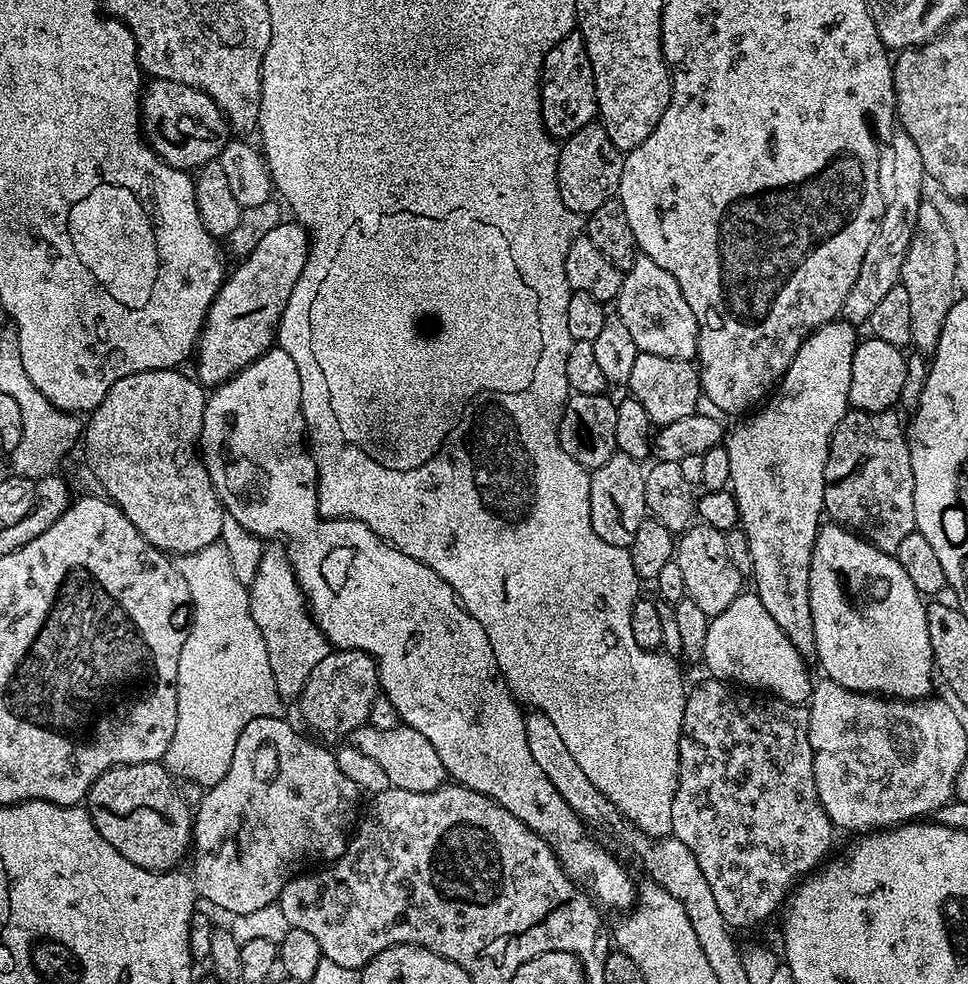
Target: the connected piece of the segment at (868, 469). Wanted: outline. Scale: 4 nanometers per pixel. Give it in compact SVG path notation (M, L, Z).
M849 410L842 422L832 435L832 441L828 447L828 457L826 458L826 470L824 471L824 511L829 521L843 524L845 528L861 535L874 547L883 552L896 553L898 545L906 539L906 534L916 531L916 519L914 518L914 470L910 466L910 450L908 449L908 437L905 425L900 425L899 411L889 410L887 412L862 412L859 410Z

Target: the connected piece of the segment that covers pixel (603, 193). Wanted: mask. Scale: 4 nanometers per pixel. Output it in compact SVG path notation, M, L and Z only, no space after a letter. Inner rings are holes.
M593 122L582 126L559 145L556 157L556 181L562 194L562 202L571 212L591 214L602 202L613 199L619 193L622 182L622 166L625 153L610 142L603 124Z

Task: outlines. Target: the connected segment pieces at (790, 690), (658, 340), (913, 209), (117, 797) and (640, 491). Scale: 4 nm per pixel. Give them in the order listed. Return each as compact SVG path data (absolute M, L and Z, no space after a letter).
M752 590L736 596L722 614L709 619L702 664L717 680L759 690L791 704L804 704L812 695L814 676L808 673L809 665Z
M637 255L631 268L624 272L614 307L615 315L626 322L626 330L630 330L637 352L662 354L662 358L679 360L695 357L700 327L694 318L694 310L690 310L686 298L682 298L682 290L678 282L674 282L674 274L662 270L662 266L649 256Z
M902 130L893 131L891 136L892 141L880 153L878 166L878 190L882 194L884 213L874 242L870 242L866 258L862 258L862 270L858 278L854 278L854 286L850 286L850 294L846 294L842 313L843 319L853 326L867 325L870 314L874 314L883 296L900 283L902 262L906 262L906 250L910 250L910 238L914 238L914 222L918 222L918 206L926 200L926 177L918 145Z
M163 763L119 764L90 786L86 807L98 834L134 866L151 872L175 869L192 846L193 809L183 800L177 781Z
M617 452L602 466L591 469L590 472L590 522L594 526L594 534L602 538L610 546L619 548L631 548L634 542L634 534L638 534L638 526L646 519L648 512L646 502L646 490L644 489L645 469L641 461L630 458L626 454Z

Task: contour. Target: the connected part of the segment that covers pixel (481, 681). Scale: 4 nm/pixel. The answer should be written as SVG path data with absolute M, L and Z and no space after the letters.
M279 346L269 348L253 364L247 364L231 380L227 380L224 384L215 385L211 389L204 405L204 429L200 435L202 459L210 478L214 482L214 490L218 494L221 504L224 505L227 515L232 516L237 525L253 537L273 536L276 539L273 541L285 540L283 543L286 545L288 561L292 563L296 580L300 584L300 589L304 591L304 599L311 611L312 619L322 630L324 637L328 639L329 645L333 649L353 648L354 650L362 650L374 657L376 669L380 675L380 692L386 698L390 698L394 710L398 710L401 721L407 727L418 730L418 734L426 734L426 738L430 738L434 750L438 750L438 758L442 758L445 773L455 783L464 784L468 788L486 794L492 800L497 800L503 808L510 810L528 828L537 832L556 851L556 857L560 859L560 865L564 867L568 877L587 889L597 905L603 906L605 909L607 909L606 907L631 909L635 905L638 895L637 885L632 885L627 870L594 837L588 836L589 829L584 821L568 805L566 798L562 798L562 794L558 794L558 790L554 790L554 782L550 782L550 778L546 778L546 774L542 774L538 762L534 762L534 757L530 754L530 745L526 742L525 713L520 712L521 705L511 687L504 681L504 676L501 674L496 661L496 650L490 646L490 638L486 638L486 630L482 630L482 626L465 610L452 587L438 574L434 574L434 570L430 570L430 566L419 564L414 558L410 558L410 554L402 554L402 550L393 548L388 541L383 540L378 534L374 534L374 530L370 530L370 526L366 526L361 520L321 516L318 498L316 497L316 462L312 459L309 449L305 447L306 429L304 416L300 412L301 402L302 382L298 378L298 366L294 366L294 358L290 358L290 354L286 354L286 350Z

